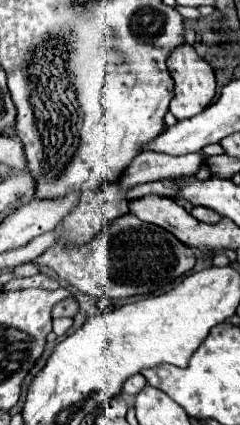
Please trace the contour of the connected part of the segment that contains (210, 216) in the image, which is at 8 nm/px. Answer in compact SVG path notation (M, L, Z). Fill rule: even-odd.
M194 206L190 214L192 214L196 220L206 222L206 224L214 224L214 222L220 220L220 216L218 216L214 210L210 210L210 208L202 208L202 206Z

